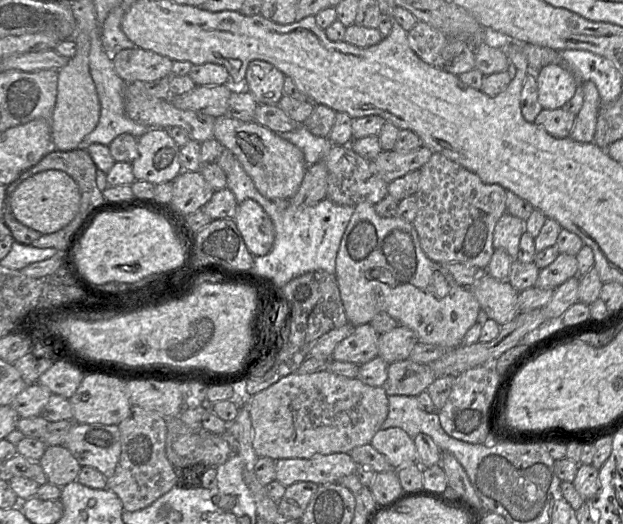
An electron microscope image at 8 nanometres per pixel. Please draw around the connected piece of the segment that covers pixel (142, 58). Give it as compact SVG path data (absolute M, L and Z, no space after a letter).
M135 47L111 55L116 73L126 83L152 82L172 75L173 61L150 50Z

